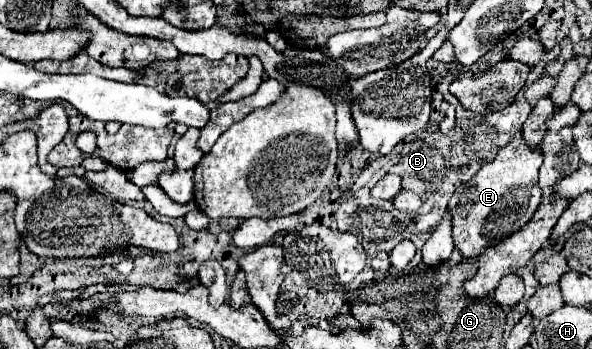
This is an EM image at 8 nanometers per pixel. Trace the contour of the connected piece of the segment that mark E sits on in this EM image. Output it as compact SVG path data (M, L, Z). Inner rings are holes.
M514 137L492 161L484 163L468 183L454 191L448 205L452 215L452 239L454 249L460 251L464 259L478 257L486 245L498 245L530 221L542 201L542 191L536 185L540 165L542 153L524 145L522 137Z

